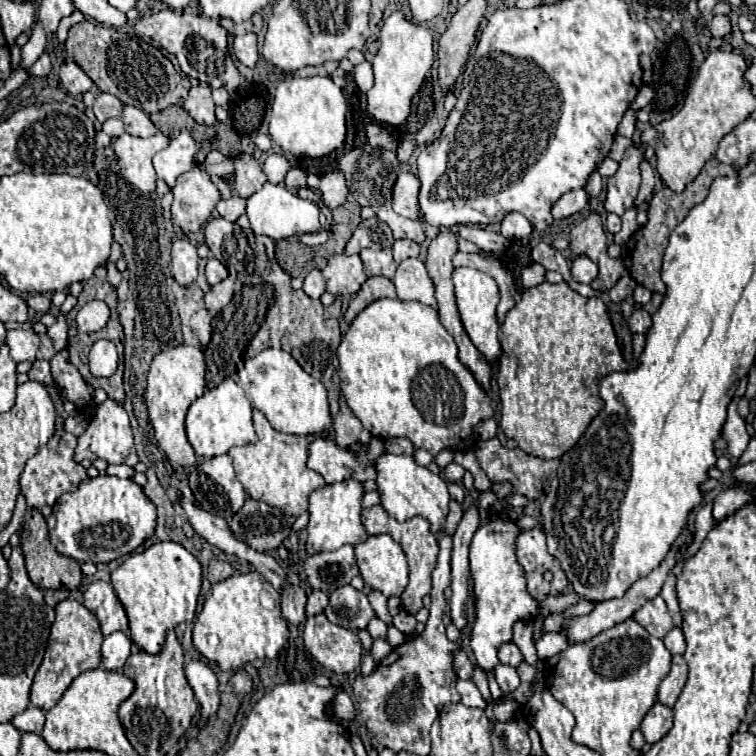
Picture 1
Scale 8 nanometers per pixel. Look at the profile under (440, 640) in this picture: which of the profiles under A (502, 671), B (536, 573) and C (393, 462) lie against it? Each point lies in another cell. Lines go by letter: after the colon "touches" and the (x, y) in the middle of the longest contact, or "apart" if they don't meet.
A: apart
B: apart
C: touches (446, 516)

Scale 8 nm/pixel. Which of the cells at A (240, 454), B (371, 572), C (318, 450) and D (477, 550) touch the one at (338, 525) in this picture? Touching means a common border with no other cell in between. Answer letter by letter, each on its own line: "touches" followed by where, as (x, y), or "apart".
A: touches (311, 494)
B: touches (362, 541)
C: touches (345, 480)
D: apart

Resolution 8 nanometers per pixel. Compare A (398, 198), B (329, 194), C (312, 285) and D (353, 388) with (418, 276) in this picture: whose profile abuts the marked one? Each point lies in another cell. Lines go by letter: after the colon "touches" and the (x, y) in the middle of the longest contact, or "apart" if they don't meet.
A: apart
B: apart
C: apart
D: touches (416, 301)

